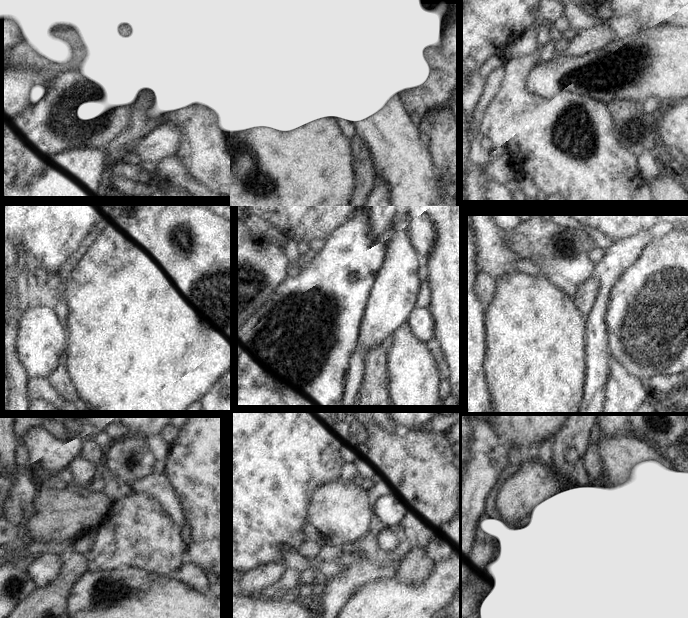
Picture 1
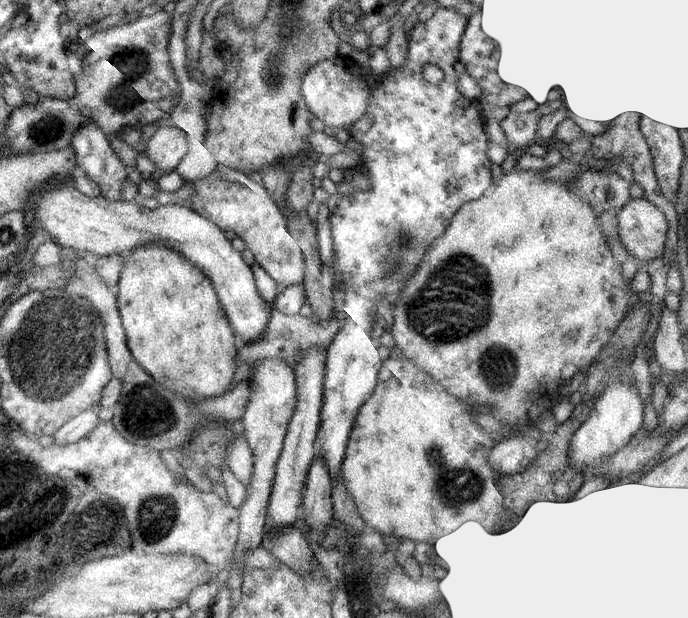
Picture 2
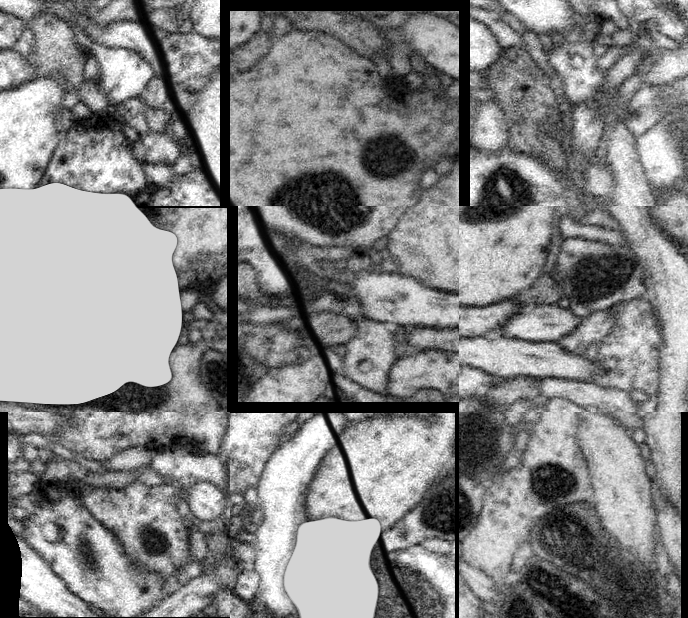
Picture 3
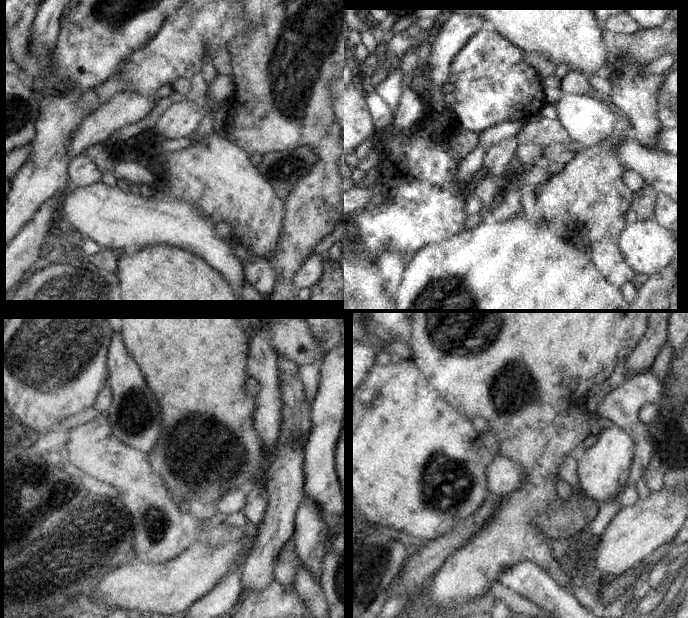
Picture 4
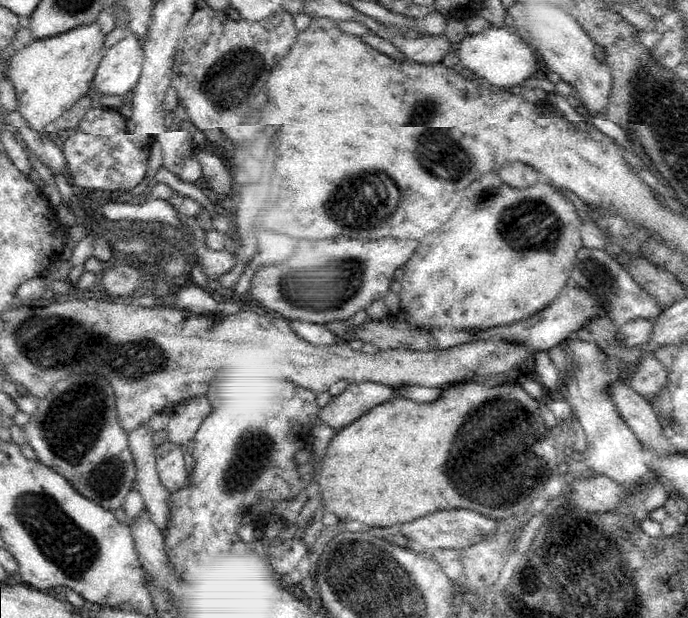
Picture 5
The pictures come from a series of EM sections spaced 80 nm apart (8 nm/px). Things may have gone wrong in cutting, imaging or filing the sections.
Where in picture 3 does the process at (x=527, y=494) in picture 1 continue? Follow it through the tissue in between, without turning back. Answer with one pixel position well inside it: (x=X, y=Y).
(x=206, y=500)

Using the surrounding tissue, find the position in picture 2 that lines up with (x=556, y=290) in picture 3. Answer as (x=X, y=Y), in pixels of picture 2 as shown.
(x=348, y=539)

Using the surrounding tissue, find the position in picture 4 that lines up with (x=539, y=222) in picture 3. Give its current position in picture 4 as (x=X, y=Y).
(x=419, y=522)

